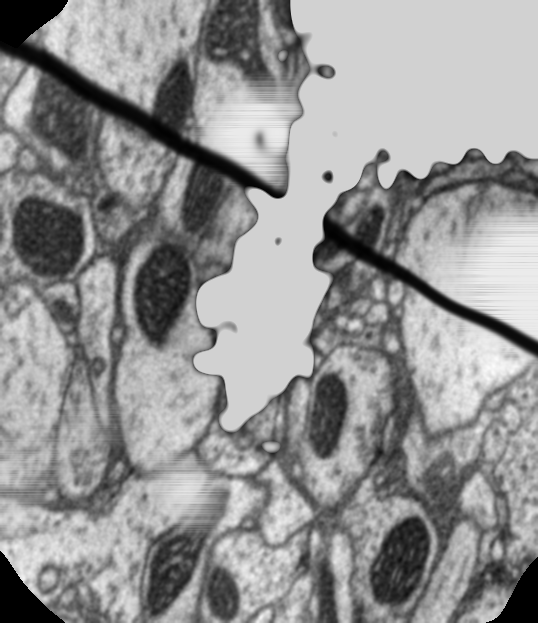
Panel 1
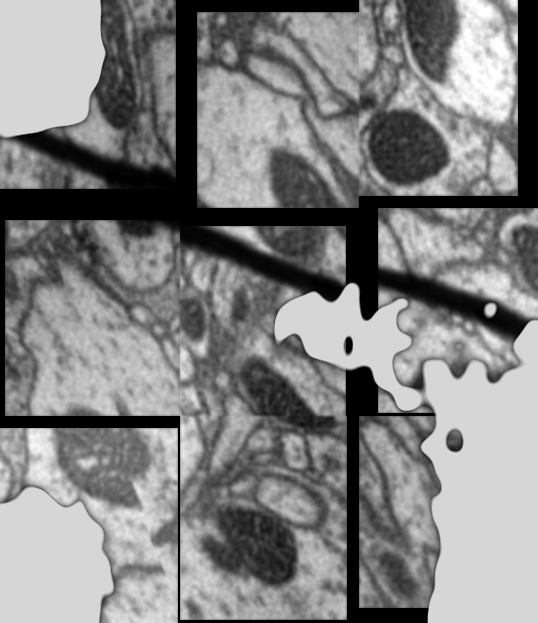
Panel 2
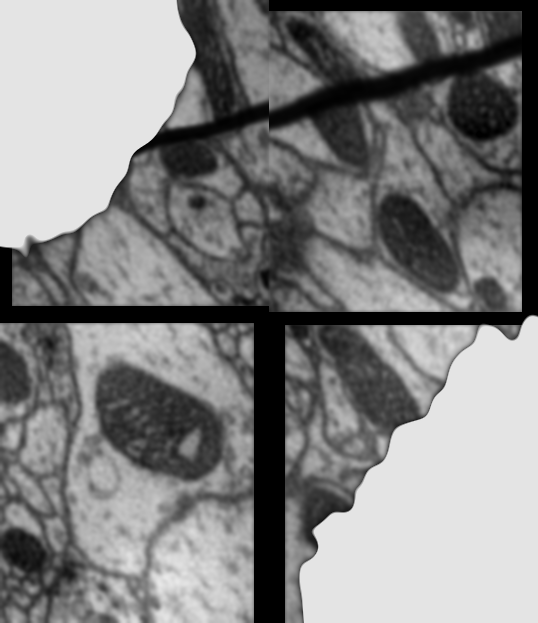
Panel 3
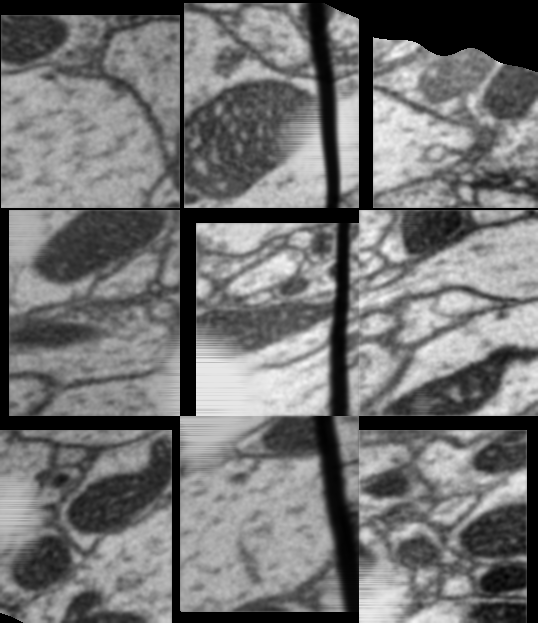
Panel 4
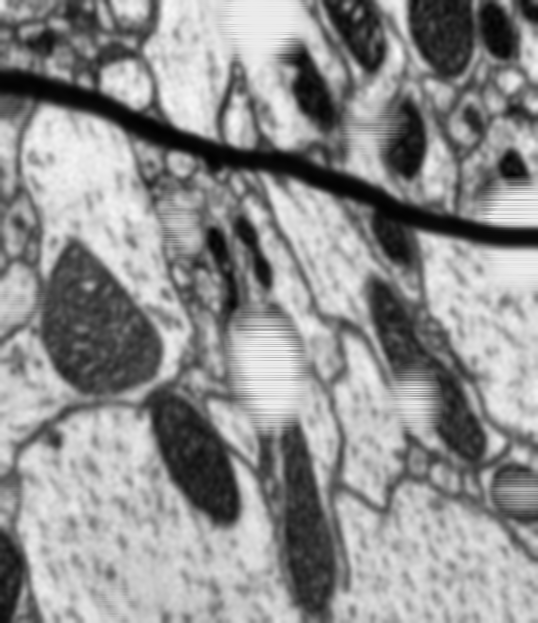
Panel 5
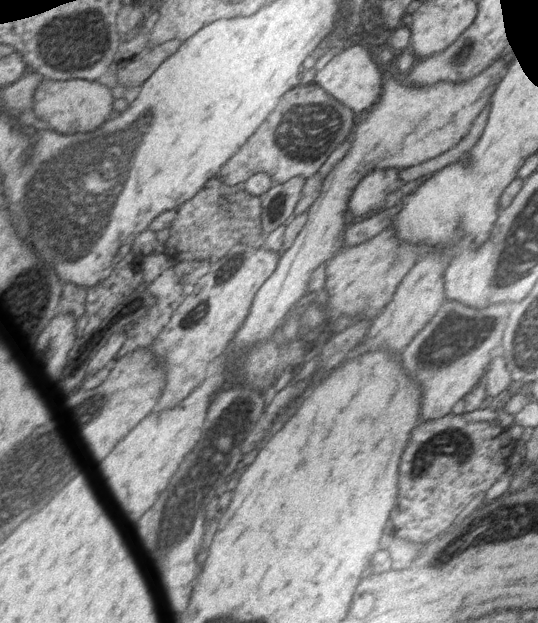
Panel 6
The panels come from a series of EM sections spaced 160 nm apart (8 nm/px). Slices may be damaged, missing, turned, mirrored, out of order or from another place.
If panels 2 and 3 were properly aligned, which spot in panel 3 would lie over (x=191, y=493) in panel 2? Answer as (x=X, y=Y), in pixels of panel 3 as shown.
(x=307, y=500)

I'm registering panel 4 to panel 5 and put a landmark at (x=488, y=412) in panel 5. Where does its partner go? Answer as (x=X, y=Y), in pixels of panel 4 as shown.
(x=125, y=524)

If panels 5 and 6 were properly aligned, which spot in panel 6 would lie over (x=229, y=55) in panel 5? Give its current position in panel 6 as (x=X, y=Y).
(x=422, y=168)

